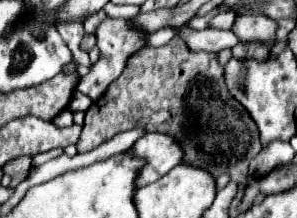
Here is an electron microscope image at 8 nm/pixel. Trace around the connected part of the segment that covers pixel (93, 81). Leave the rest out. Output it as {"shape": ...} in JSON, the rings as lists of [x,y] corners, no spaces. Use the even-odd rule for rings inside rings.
{"shape":[[[107,17],[107,19],[99,25],[99,29],[97,29],[97,47],[99,47],[99,51],[101,51],[101,59],[91,67],[89,75],[85,75],[85,77],[79,79],[77,89],[79,89],[83,95],[87,95],[91,101],[97,101],[97,99],[107,91],[107,87],[111,85],[111,81],[115,81],[115,79],[121,75],[121,71],[123,71],[127,59],[129,59],[133,53],[137,53],[139,49],[145,47],[145,39],[147,39],[147,33],[133,29],[133,27],[129,25],[129,21],[125,21],[125,19],[109,19],[109,17]]]}

